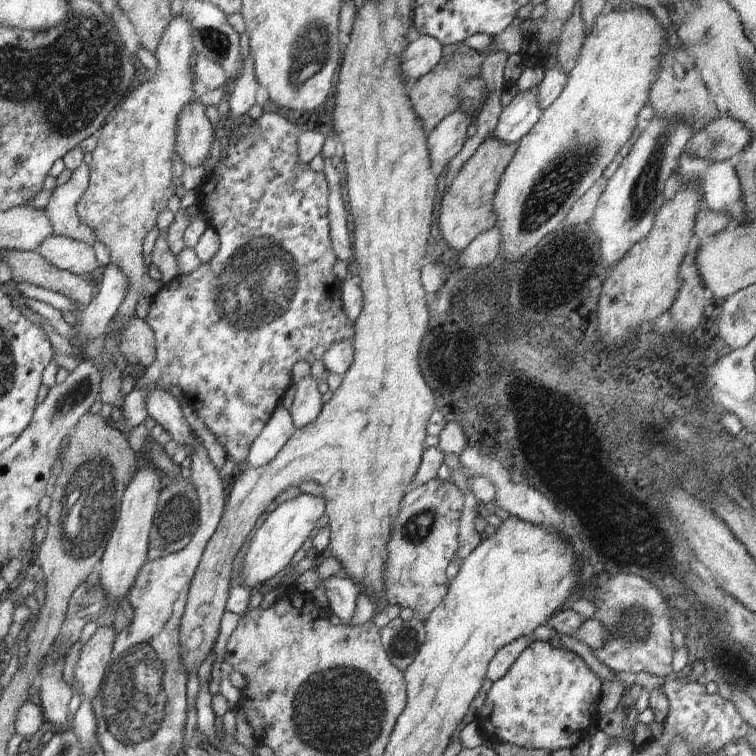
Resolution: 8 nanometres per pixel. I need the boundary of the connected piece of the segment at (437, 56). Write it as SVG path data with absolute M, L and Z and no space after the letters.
M419 35L404 49L401 56L401 71L409 85L421 76L427 75L443 57L446 47L435 38Z

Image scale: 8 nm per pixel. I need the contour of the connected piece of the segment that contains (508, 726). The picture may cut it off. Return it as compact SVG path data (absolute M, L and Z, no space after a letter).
M536 640L530 643L500 680L493 682L491 691L480 714L477 715L479 728L494 732L503 743L518 745L527 749L544 749L551 754L562 748L574 748L584 736L589 735L594 725L596 704L600 700L601 681L579 655L556 648L548 641Z

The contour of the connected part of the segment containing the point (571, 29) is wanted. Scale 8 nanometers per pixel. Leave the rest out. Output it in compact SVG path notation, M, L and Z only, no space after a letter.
M579 2L574 5L572 12L567 16L561 28L560 36L557 38L558 55L556 60L568 75L576 64L586 33Z

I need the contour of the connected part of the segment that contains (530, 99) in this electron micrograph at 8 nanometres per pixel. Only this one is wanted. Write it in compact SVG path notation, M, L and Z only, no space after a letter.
M537 86L520 91L500 113L493 136L505 143L518 143L532 130L542 113Z

